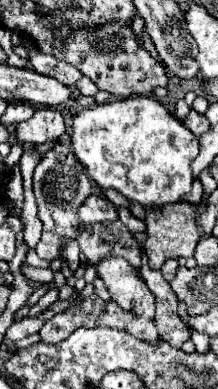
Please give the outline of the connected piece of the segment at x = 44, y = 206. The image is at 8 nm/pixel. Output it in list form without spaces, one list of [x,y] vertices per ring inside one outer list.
[[[58,142],[54,150],[50,150],[34,170],[34,194],[38,202],[38,216],[44,224],[42,238],[36,246],[36,254],[40,258],[56,260],[60,256],[60,246],[66,240],[76,238],[84,230],[84,222],[78,218],[78,208],[90,196],[90,192],[92,184],[84,174],[84,168],[80,168],[76,156],[72,156],[72,152]]]

